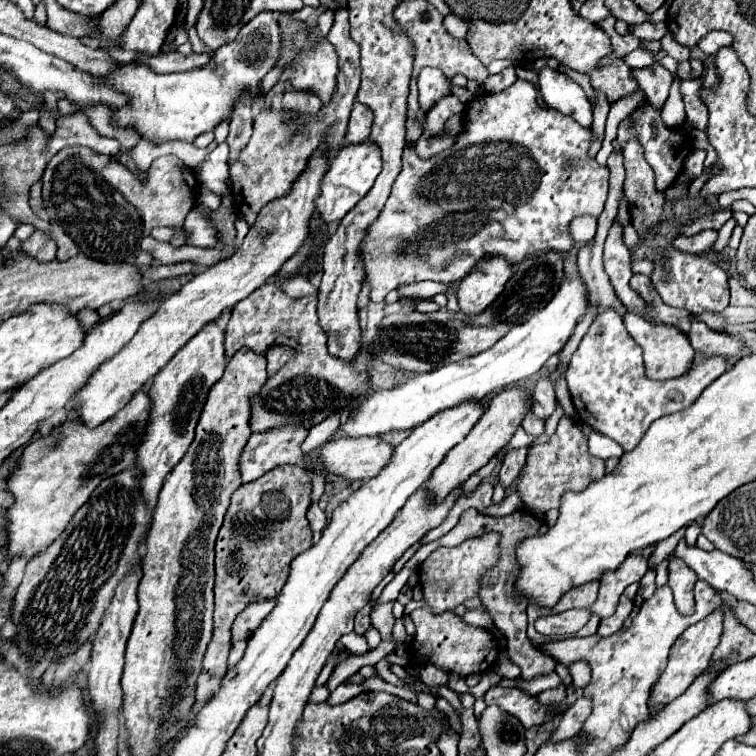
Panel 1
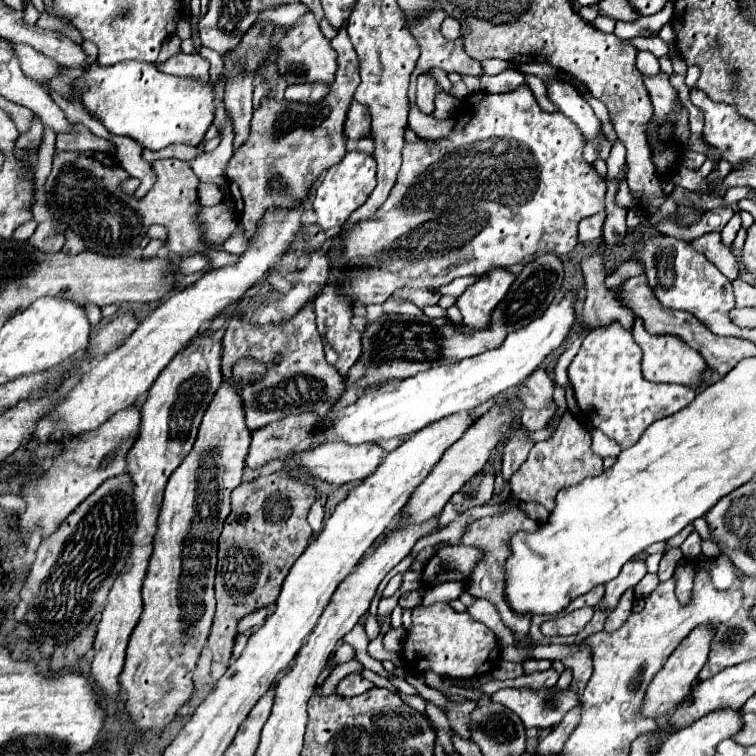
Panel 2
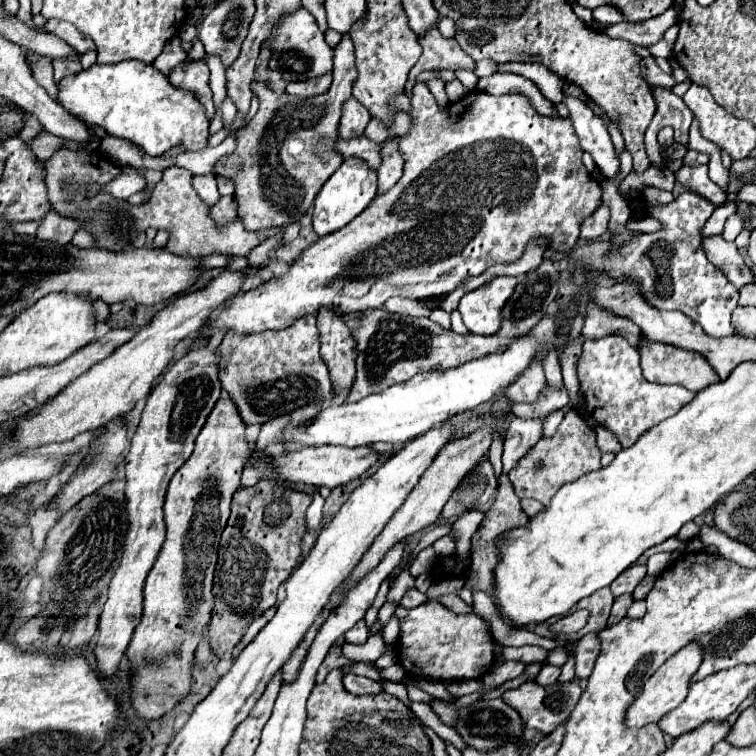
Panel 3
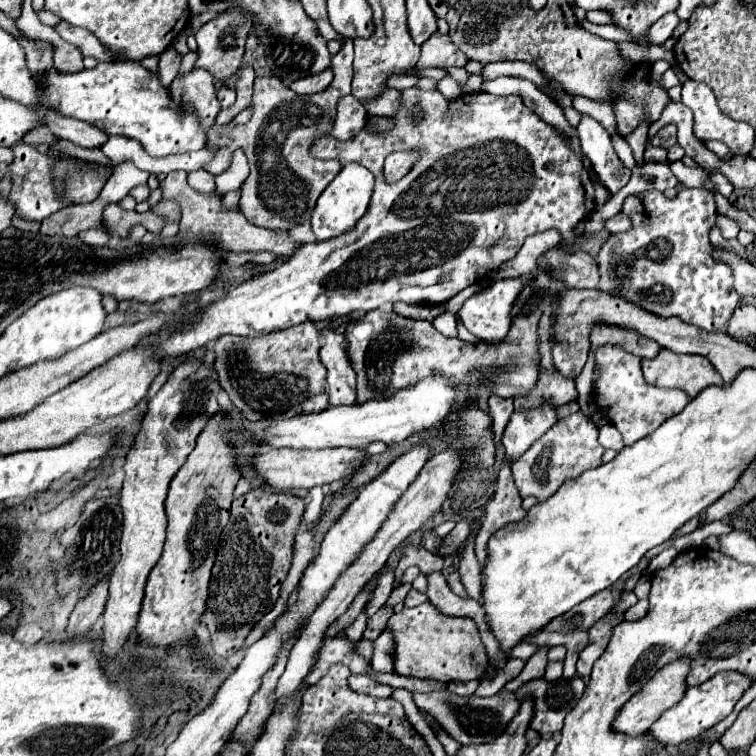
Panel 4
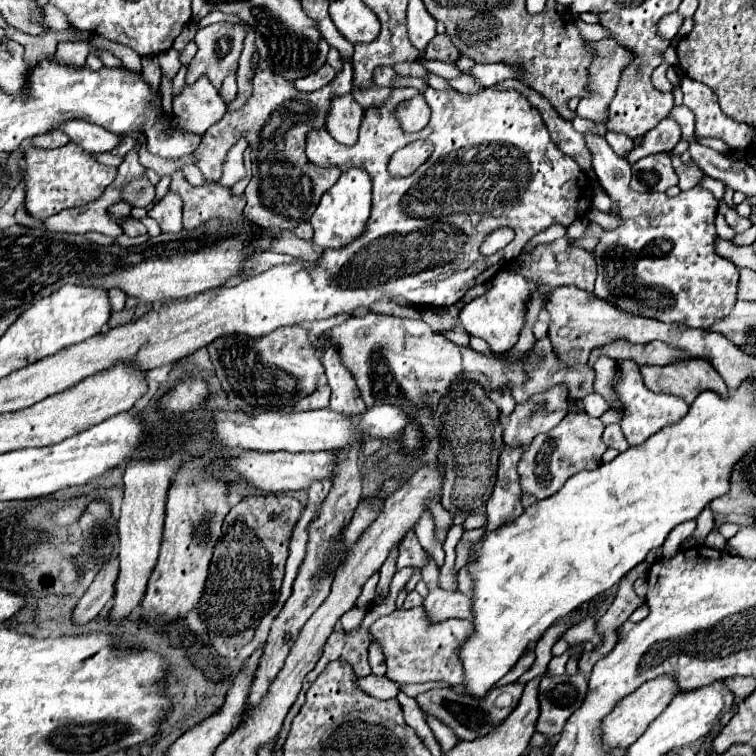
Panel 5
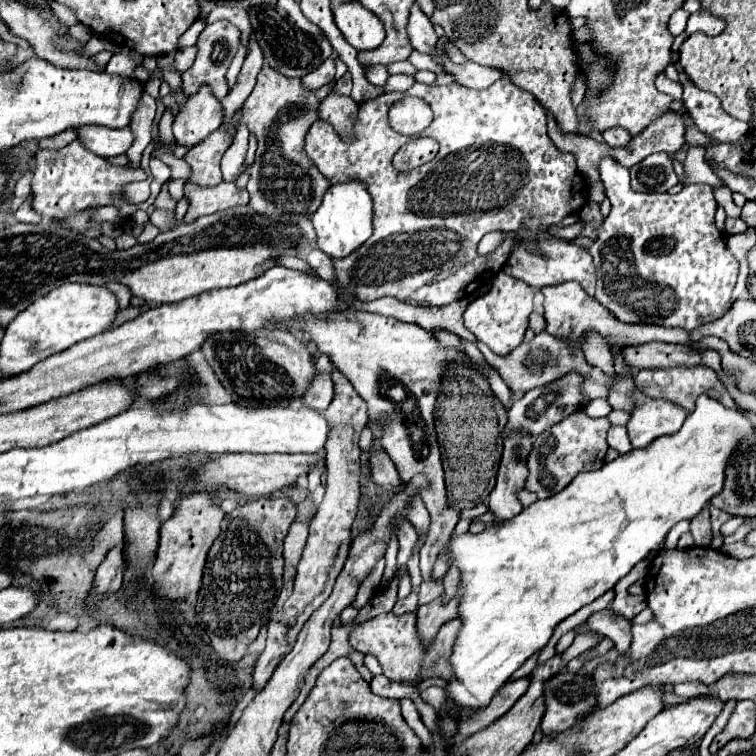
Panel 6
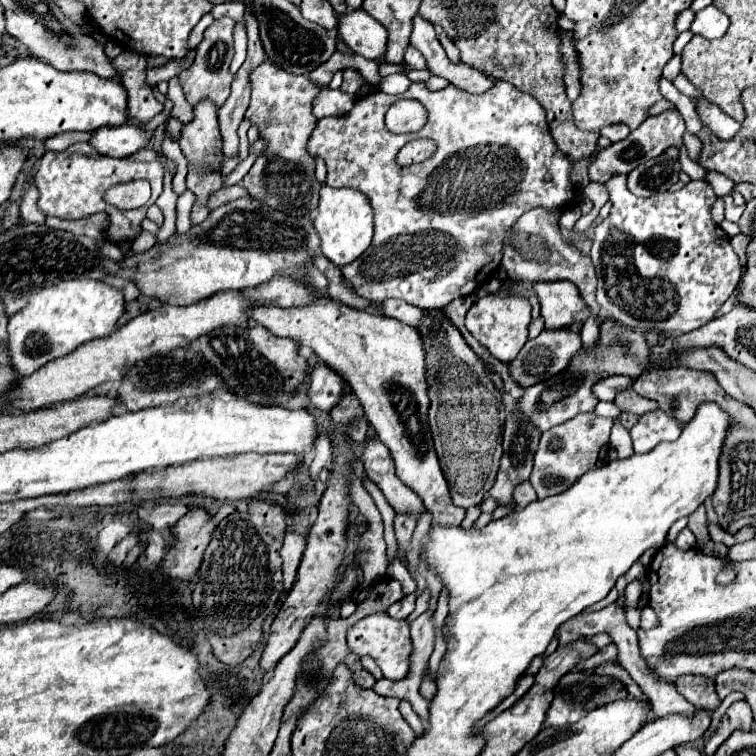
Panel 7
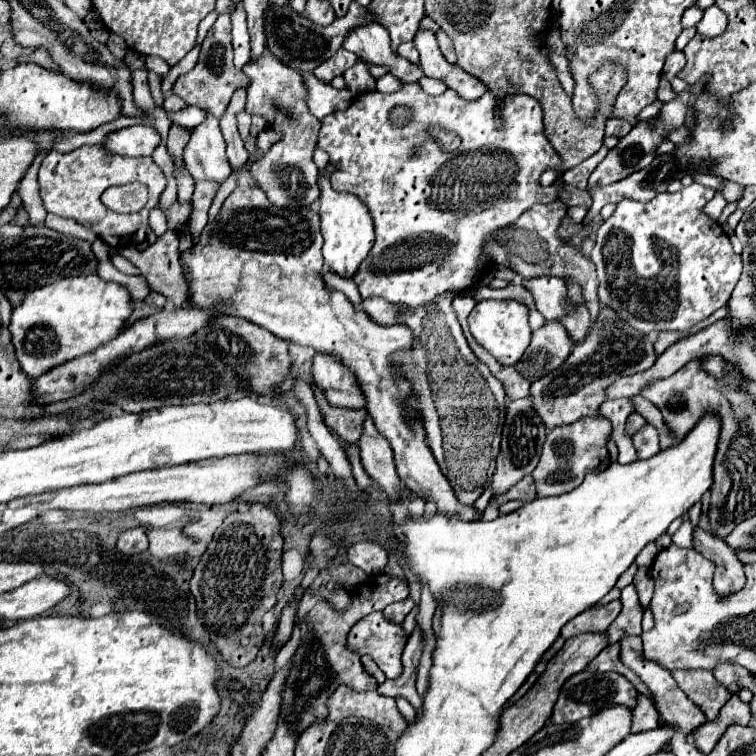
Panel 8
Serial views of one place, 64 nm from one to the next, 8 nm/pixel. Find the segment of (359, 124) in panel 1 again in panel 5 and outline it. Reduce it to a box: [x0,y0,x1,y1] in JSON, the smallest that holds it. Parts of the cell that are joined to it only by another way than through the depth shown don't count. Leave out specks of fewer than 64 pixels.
[326,94,364,146]

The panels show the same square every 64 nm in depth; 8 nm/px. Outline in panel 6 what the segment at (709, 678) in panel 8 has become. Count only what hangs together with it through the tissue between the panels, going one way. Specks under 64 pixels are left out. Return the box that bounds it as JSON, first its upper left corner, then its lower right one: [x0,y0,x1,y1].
[674,681,711,699]

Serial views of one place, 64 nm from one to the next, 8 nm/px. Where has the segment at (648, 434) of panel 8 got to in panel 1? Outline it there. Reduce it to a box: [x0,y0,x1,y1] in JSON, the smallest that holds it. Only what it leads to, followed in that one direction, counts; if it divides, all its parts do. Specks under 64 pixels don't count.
[566,310,724,452]

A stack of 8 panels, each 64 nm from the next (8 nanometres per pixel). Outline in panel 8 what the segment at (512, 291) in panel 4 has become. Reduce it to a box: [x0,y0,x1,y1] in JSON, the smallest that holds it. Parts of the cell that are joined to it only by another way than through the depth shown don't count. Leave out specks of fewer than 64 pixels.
[470,300,530,366]

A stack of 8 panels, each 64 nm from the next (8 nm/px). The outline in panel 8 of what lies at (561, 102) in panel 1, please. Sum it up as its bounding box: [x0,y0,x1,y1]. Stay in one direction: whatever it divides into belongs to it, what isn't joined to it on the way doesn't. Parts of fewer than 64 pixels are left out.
[590,182,742,334]

